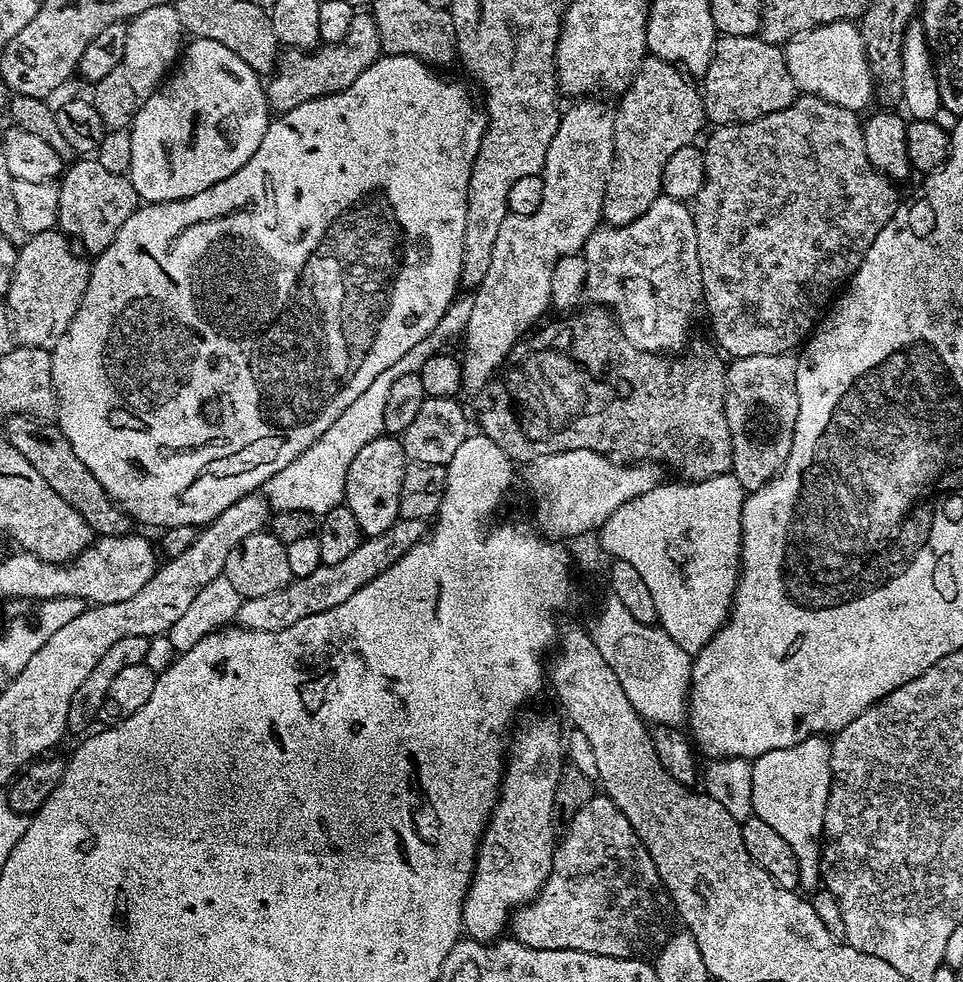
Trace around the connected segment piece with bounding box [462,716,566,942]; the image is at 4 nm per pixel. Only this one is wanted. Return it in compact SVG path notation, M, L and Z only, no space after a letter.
M540 716L537 720L532 720L529 724L524 724L520 729L515 729L514 735L510 740L510 755L506 760L506 767L503 769L500 778L500 795L496 797L496 805L492 807L492 814L488 817L488 824L484 828L484 833L480 836L480 847L476 850L476 868L472 872L472 881L468 884L468 893L464 895L464 901L462 902L462 928L466 933L469 940L482 940L485 942L491 942L501 935L500 932L509 927L510 917L521 904L527 904L529 900L532 900L540 893L540 887L543 886L548 874L550 872L550 866L552 865L552 853L556 850L558 843L558 828L552 825L554 821L554 786L558 786L558 774L560 773L561 764L566 760L566 744L562 739L562 732L560 736L560 728L551 720L548 716Z

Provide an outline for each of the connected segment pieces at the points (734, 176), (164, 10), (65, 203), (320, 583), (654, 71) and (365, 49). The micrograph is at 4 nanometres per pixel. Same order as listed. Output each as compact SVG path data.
M800 94L797 95L794 103L774 114L766 114L762 118L751 120L745 124L722 124L711 130L712 133L710 133L711 131L707 133L707 136L709 135L708 141L702 144L704 165L706 166L704 185L691 205L694 226L696 231L700 233L698 262L704 287L702 304L706 309L706 316L708 312L709 318L712 319L712 332L716 335L717 342L720 343L721 350L719 349L719 351L721 353L729 352L729 357L791 353L795 344L800 346L807 341L810 333L821 319L822 313L829 307L830 301L847 285L858 270L858 266L862 262L866 250L870 250L878 230L882 230L882 226L886 226L886 222L890 222L890 218L898 207L897 185L887 176L883 176L870 162L870 158L866 158L861 117L848 108L831 104L817 96Z
M166 2L162 6L150 6L150 10L138 14L128 24L122 67L126 70L126 78L130 81L130 87L134 89L137 101L147 100L164 83L170 69L181 55L185 36L182 22L178 22L178 10L172 2Z
M95 158L77 160L80 160L77 164L65 167L58 180L58 228L85 253L99 254L114 242L114 234L122 230L122 222L141 207L142 201L127 175L105 170Z
M397 520L390 526L390 530L361 539L358 550L353 550L343 562L321 564L318 570L306 574L306 578L294 578L282 586L282 590L274 590L274 594L241 599L235 623L252 632L277 632L286 630L286 626L294 626L294 622L302 618L310 618L310 614L322 614L322 610L330 610L333 606L346 602L354 590L362 590L366 582L398 562L406 550L421 543L425 539L424 528L426 524L422 520Z
M645 55L644 61L630 86L619 97L620 105L615 105L612 121L614 122L614 158L610 166L610 174L606 178L606 194L604 195L605 225L617 228L634 222L634 218L642 218L646 210L661 196L660 179L666 162L682 146L693 143L700 131L705 131L706 117L704 115L704 97L701 89L692 84L693 81L677 65L659 60L657 56Z
M357 11L346 34L338 43L325 43L312 51L290 48L277 59L276 69L266 80L268 103L277 113L289 112L294 110L294 106L302 106L302 102L307 100L346 90L352 85L354 78L358 78L358 74L362 74L362 70L366 70L380 55L382 49L378 26L371 11Z

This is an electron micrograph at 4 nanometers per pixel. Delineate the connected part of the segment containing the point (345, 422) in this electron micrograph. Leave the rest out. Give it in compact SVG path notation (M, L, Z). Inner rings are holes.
M468 294L457 295L452 305L438 318L438 326L430 330L422 342L418 342L407 354L402 354L394 366L382 370L342 414L338 414L338 419L334 421L334 426L326 430L321 438L318 438L314 445L307 448L302 454L290 462L285 469L278 471L273 477L268 478L260 489L261 495L268 503L271 511L281 512L282 510L306 510L308 513L321 516L330 510L339 507L344 500L345 476L350 462L354 460L359 450L362 450L366 443L372 442L374 438L385 435L383 416L386 414L386 401L390 398L390 389L394 386L397 378L402 378L402 374L414 374L419 372L423 363L432 355L445 349L446 343L463 335L466 322L470 320L470 310L474 310L472 296Z

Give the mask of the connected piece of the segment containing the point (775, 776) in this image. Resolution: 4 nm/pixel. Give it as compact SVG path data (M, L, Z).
M811 736L794 746L786 746L786 750L770 750L770 754L762 754L752 761L752 811L766 822L775 833L785 841L797 859L799 887L811 894L821 887L820 853L824 834L826 806L830 798L832 785L832 745L823 736Z

